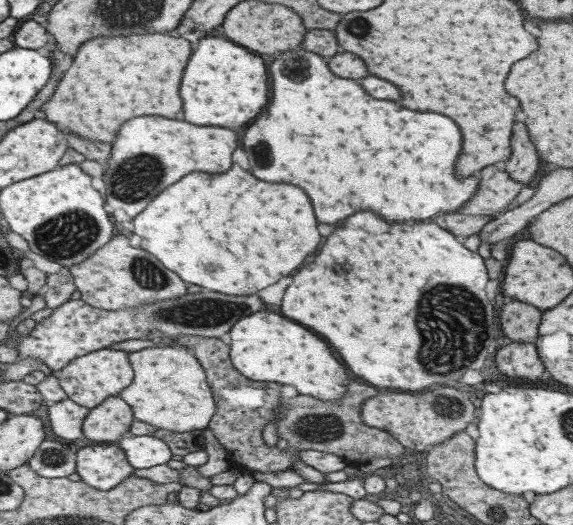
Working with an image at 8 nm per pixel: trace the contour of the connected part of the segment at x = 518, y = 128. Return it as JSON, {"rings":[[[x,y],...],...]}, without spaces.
{"rings":[[[521,122],[513,124],[511,158],[502,165],[509,179],[526,186],[537,173],[540,162],[535,146],[529,142],[527,130]]]}

